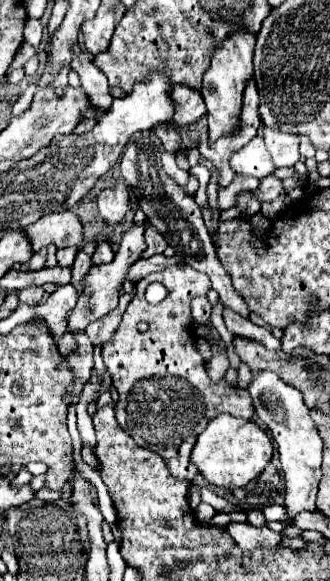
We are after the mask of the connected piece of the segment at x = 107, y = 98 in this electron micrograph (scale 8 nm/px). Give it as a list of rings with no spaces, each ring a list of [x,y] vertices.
[[[79,47],[73,49],[73,61],[71,67],[79,73],[81,77],[81,87],[87,91],[91,103],[103,111],[107,111],[111,107],[111,93],[109,93],[109,83],[105,79],[105,73],[99,71],[87,53],[83,53]]]

